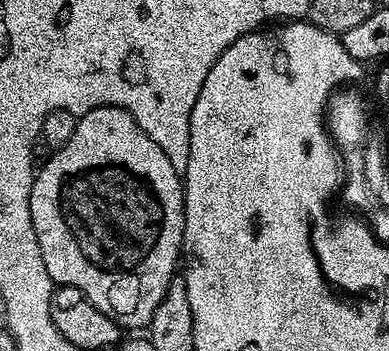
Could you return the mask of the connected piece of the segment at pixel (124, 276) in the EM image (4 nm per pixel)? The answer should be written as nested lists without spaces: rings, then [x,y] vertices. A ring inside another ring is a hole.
[[[91,108],[83,113],[76,121],[76,129],[70,142],[66,142],[64,148],[55,149],[49,156],[52,157],[41,168],[39,165],[30,190],[30,218],[34,222],[34,234],[38,238],[38,250],[42,250],[42,262],[46,262],[46,274],[50,274],[53,285],[76,287],[85,299],[102,314],[108,315],[121,329],[147,329],[148,323],[154,318],[154,310],[158,310],[158,302],[162,302],[182,260],[184,185],[181,173],[174,170],[162,146],[158,146],[158,142],[154,142],[154,138],[150,138],[150,134],[146,134],[146,130],[142,130],[142,126],[138,126],[138,122],[134,122],[134,118],[124,108]]]

